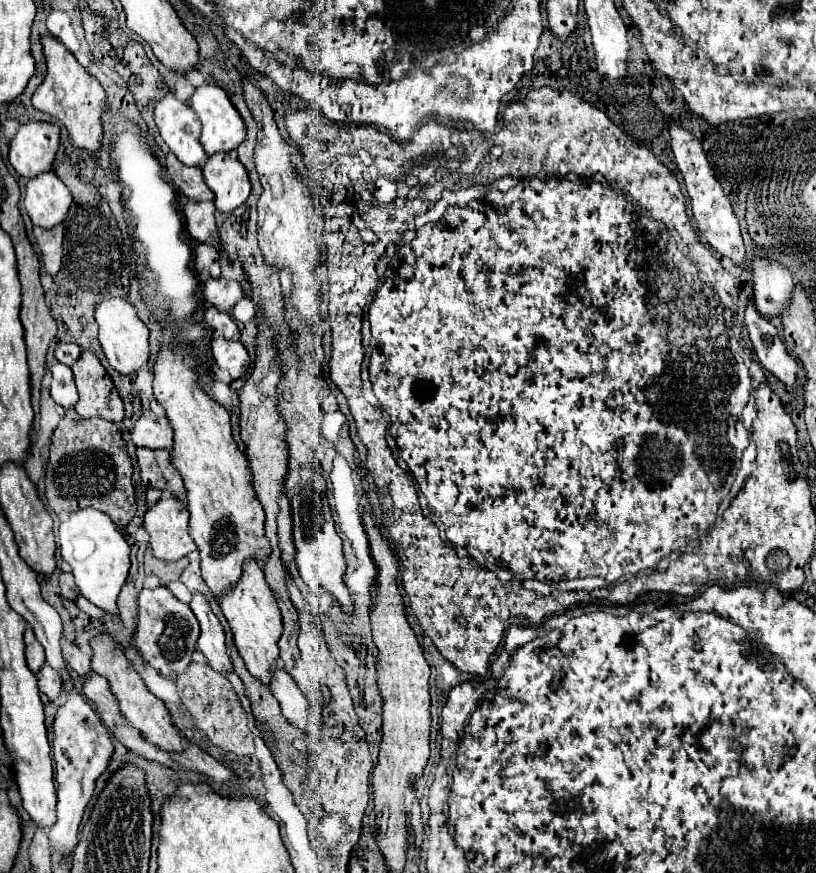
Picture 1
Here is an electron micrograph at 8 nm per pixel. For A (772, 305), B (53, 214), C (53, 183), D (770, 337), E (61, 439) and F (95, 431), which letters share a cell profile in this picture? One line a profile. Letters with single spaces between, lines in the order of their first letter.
A
B C
D
E F

